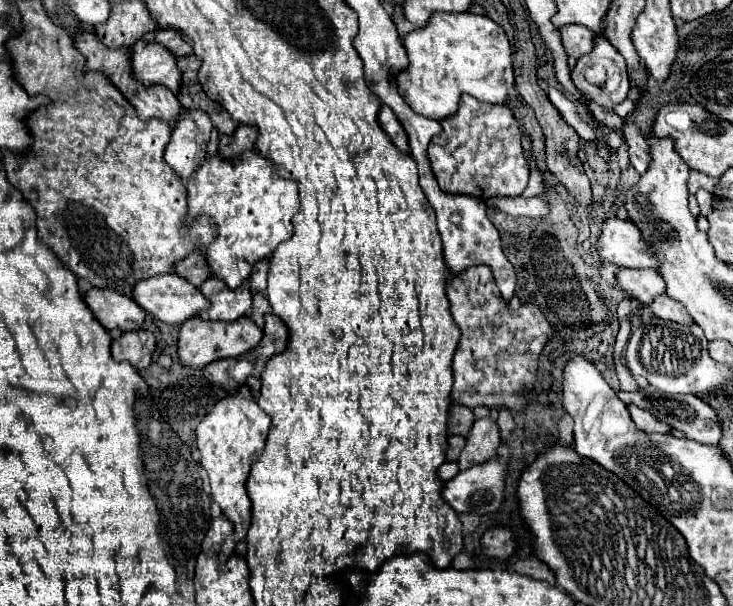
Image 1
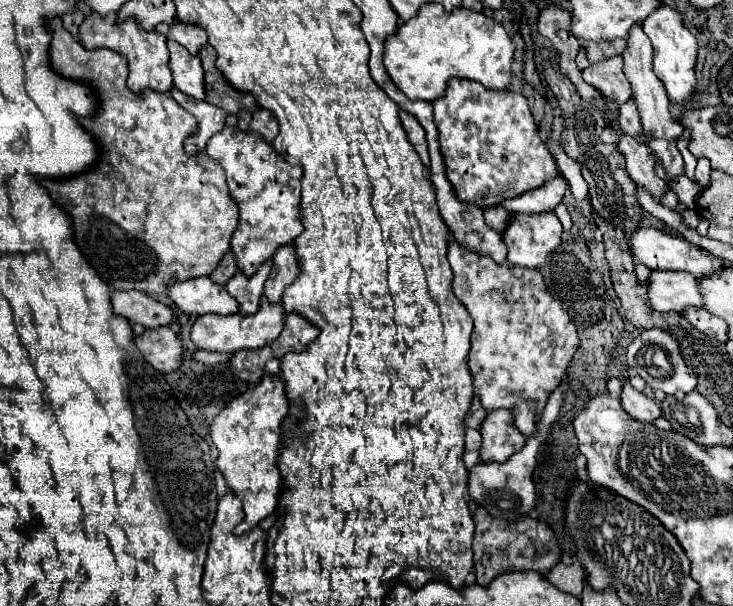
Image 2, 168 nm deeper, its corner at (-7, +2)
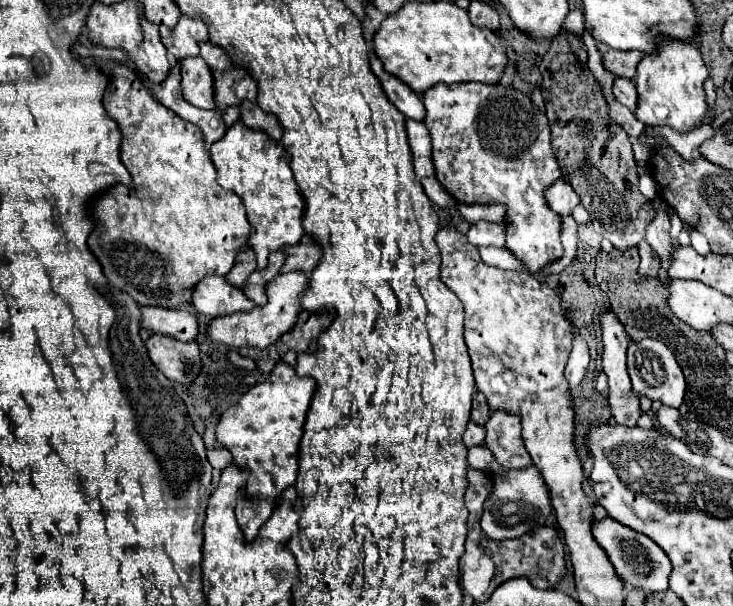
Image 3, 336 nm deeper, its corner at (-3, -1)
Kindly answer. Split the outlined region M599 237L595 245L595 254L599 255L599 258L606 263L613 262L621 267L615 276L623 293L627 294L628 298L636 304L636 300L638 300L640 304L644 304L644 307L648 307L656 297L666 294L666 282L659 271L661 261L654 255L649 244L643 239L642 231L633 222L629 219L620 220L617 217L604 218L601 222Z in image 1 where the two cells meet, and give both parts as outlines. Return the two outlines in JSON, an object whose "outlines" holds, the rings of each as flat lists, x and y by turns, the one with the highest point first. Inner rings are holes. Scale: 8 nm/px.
{"outlines":[[[614,217,602,220,601,235,595,245,596,253,599,258,606,263,613,262,621,268,659,270,661,261,654,255,653,250,643,239,642,231,629,221,629,219,621,219]],[[620,268,615,276,623,293,636,304,638,300,644,307,661,294,666,294,666,282,659,270]]]}

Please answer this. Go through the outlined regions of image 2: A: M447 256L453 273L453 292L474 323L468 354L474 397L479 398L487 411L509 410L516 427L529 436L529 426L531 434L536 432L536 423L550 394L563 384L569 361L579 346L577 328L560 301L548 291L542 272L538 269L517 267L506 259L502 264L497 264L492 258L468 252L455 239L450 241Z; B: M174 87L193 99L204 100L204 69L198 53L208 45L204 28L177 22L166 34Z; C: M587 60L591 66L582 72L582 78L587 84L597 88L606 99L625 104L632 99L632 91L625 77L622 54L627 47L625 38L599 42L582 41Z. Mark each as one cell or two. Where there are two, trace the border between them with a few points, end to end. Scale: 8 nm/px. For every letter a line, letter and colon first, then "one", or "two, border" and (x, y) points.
A: one
B: two, border (168, 39), (174, 39), (190, 53), (197, 55)
C: two, border (621, 55), (616, 54), (591, 63)

